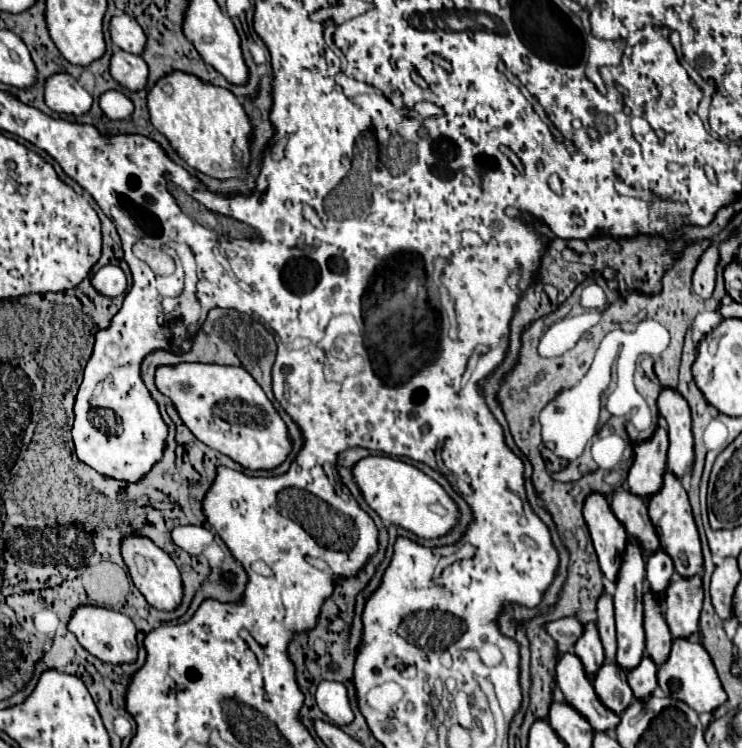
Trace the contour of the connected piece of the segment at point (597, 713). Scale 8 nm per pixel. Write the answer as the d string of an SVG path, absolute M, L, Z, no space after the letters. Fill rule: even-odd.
M566 652L560 656L556 666L556 682L566 696L566 702L588 720L594 732L608 732L618 726L620 716L604 708L576 654Z

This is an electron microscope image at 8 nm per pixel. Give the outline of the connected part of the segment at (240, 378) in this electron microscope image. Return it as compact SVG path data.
M178 364L178 366L160 366L156 370L156 386L166 394L176 406L180 418L190 428L190 432L204 442L206 446L230 456L234 462L248 470L274 470L292 452L292 442L288 436L288 426L268 400L260 384L244 368L228 368L220 364Z

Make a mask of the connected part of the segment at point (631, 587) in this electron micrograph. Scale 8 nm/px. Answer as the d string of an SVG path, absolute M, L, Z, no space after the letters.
M628 540L628 552L624 554L624 568L620 568L620 580L616 582L614 608L616 608L616 632L618 632L618 654L616 662L624 670L634 670L644 658L644 628L642 628L642 606L644 606L644 560L636 552L636 544Z

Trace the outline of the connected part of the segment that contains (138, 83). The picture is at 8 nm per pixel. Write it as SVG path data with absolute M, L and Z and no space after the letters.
M116 48L110 62L110 72L112 72L112 78L130 92L138 92L146 88L148 66L140 56L132 56Z

